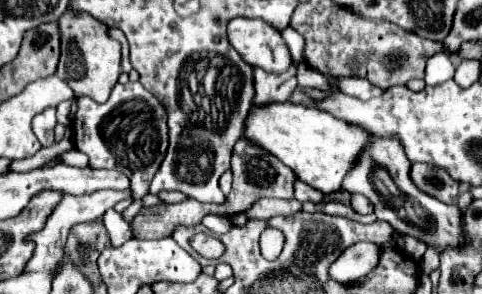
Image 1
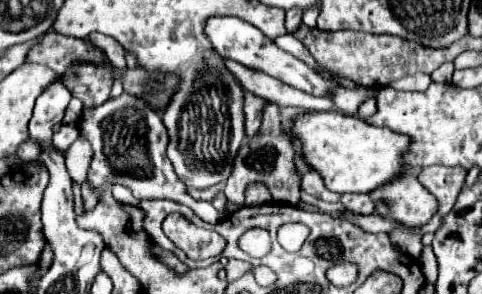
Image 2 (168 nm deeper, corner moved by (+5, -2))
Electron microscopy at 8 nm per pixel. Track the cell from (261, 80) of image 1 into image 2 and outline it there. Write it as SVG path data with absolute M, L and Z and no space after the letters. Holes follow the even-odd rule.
M246 92L246 96L244 96L246 140L250 140L252 136L258 134L258 128L260 128L260 122L262 122L262 108L264 108L264 100L262 98L256 98L250 92Z

